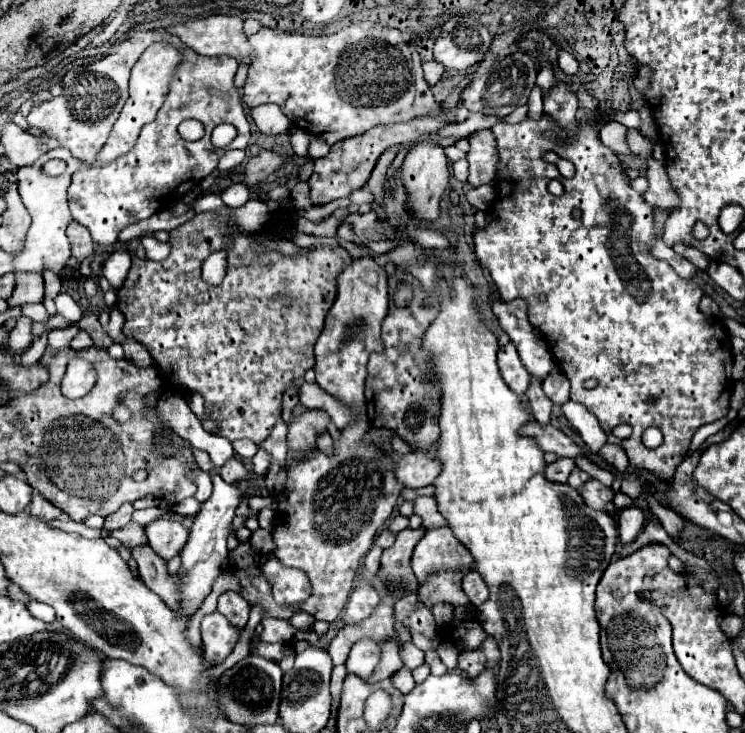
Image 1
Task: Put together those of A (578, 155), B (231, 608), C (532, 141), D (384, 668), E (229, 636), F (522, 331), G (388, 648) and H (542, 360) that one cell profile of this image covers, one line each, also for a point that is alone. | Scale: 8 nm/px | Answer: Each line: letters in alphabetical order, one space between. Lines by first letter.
A C
B
D G
E
F H

